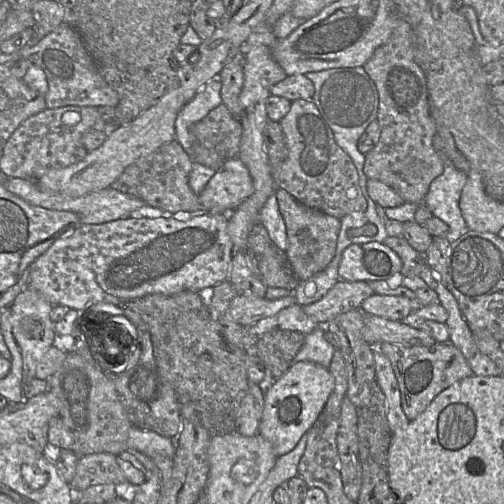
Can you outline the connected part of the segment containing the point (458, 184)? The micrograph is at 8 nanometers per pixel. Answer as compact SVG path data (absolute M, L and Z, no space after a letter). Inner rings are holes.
M443 155L443 162L443 173L431 182L424 205L434 217L448 225L447 239L451 243L470 231L459 207L467 174L458 170L445 155Z

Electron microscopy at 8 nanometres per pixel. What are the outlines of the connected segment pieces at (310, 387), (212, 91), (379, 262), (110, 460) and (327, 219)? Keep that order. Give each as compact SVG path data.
M310 361L294 362L265 394L264 409L259 424L259 434L273 446L276 455L293 450L301 437L316 422L334 389L330 370Z
M214 78L207 82L179 112L175 122L175 139L190 156L195 143L192 127L221 103L221 82Z
M383 243L351 244L342 254L338 274L343 281L388 281L402 267L399 255Z
M101 452L78 458L75 474L70 483L74 492L109 483L115 484L120 489L129 486L117 462L117 455Z
M277 189L275 195L286 226L287 259L297 279L300 282L306 281L323 271L335 256L341 219L301 204L283 189Z

